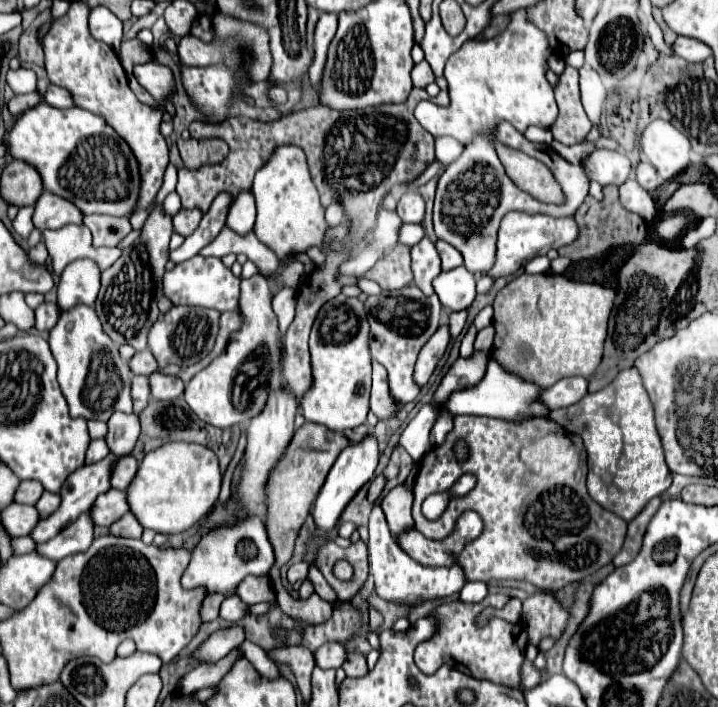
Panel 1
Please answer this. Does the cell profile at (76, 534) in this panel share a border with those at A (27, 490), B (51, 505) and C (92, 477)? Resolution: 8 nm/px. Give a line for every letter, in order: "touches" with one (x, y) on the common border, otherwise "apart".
A: apart
B: apart
C: touches (63, 528)

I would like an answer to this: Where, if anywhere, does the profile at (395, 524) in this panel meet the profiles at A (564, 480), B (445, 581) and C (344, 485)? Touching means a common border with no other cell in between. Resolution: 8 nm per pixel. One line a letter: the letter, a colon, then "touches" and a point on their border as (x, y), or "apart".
A: touches (412, 508)
B: touches (387, 523)
C: apart

